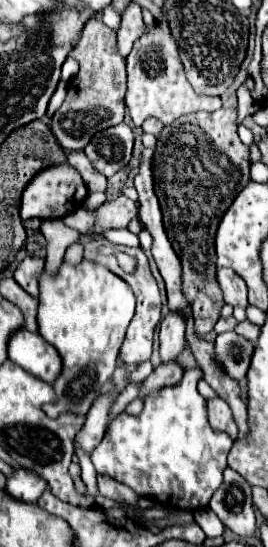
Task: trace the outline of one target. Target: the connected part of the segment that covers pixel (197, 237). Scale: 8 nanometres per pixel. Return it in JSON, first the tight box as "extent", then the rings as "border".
{"extent":[152,109,250,335],"border":[[[218,109],[214,113],[208,113],[208,111],[198,111],[198,113],[190,113],[190,115],[184,115],[180,119],[176,119],[172,125],[166,125],[162,129],[162,133],[158,135],[158,143],[156,143],[156,151],[154,151],[154,157],[152,157],[152,173],[154,173],[154,179],[156,179],[156,197],[160,201],[160,209],[162,209],[162,215],[164,215],[164,229],[168,233],[168,239],[176,251],[176,255],[180,257],[182,261],[182,291],[192,307],[192,315],[194,315],[194,327],[196,327],[196,333],[198,335],[208,335],[216,321],[220,319],[220,309],[224,307],[224,299],[222,299],[222,291],[220,291],[220,285],[216,283],[216,247],[214,247],[214,239],[216,239],[216,229],[220,225],[220,219],[224,215],[224,211],[228,211],[228,207],[232,205],[232,199],[236,199],[236,195],[250,183],[250,149],[240,141],[238,137],[238,131],[236,131],[236,109]]]}

